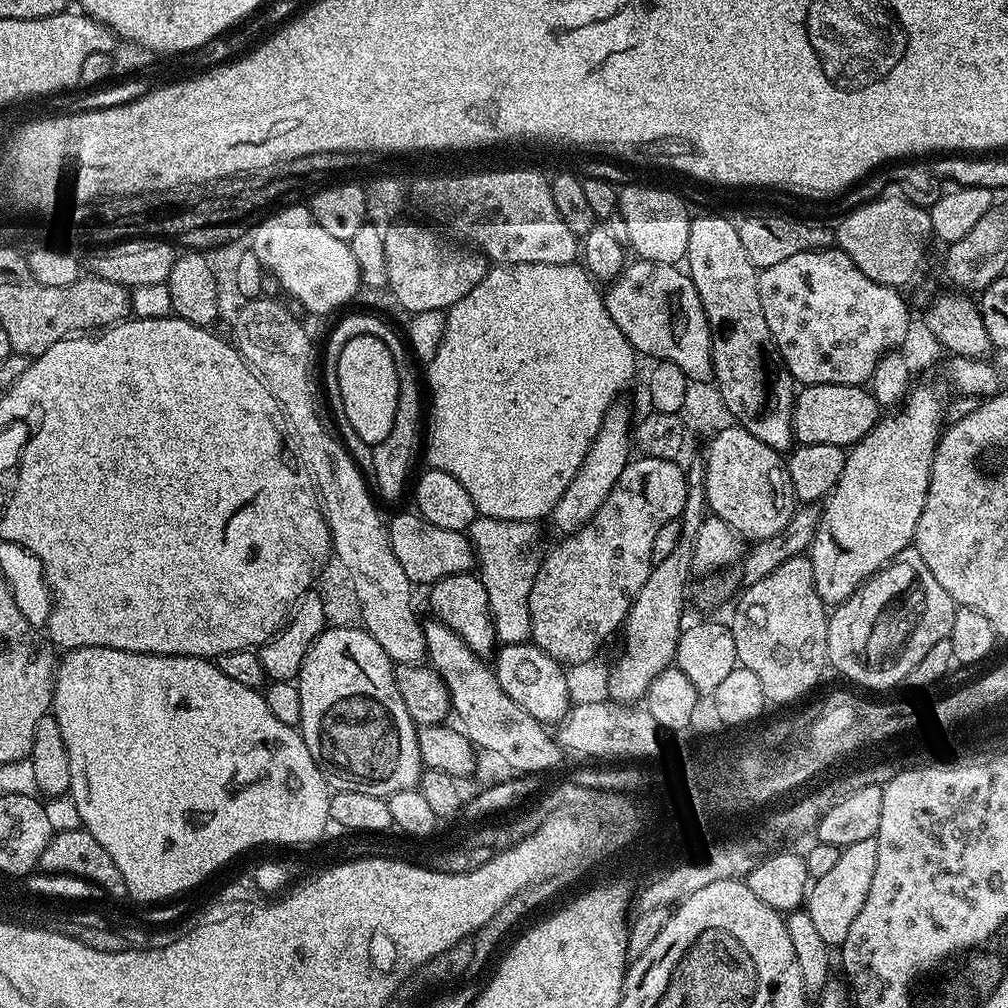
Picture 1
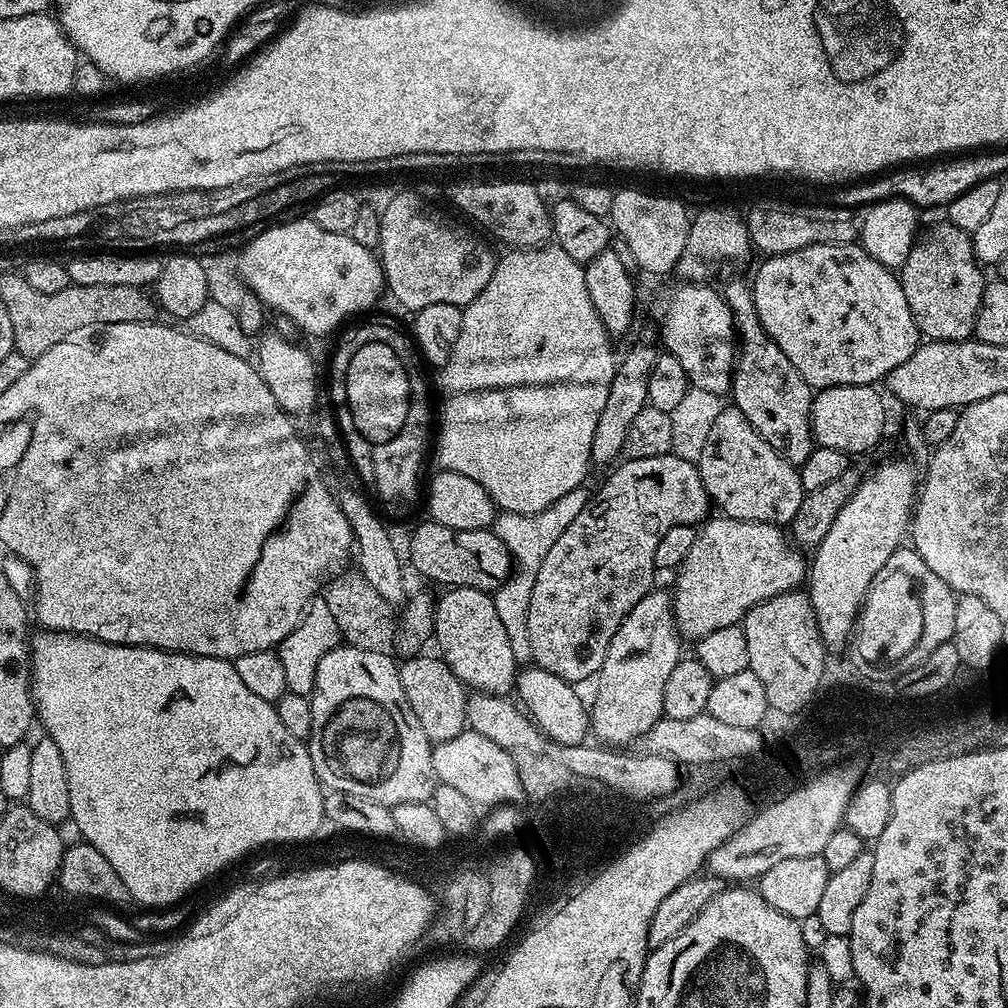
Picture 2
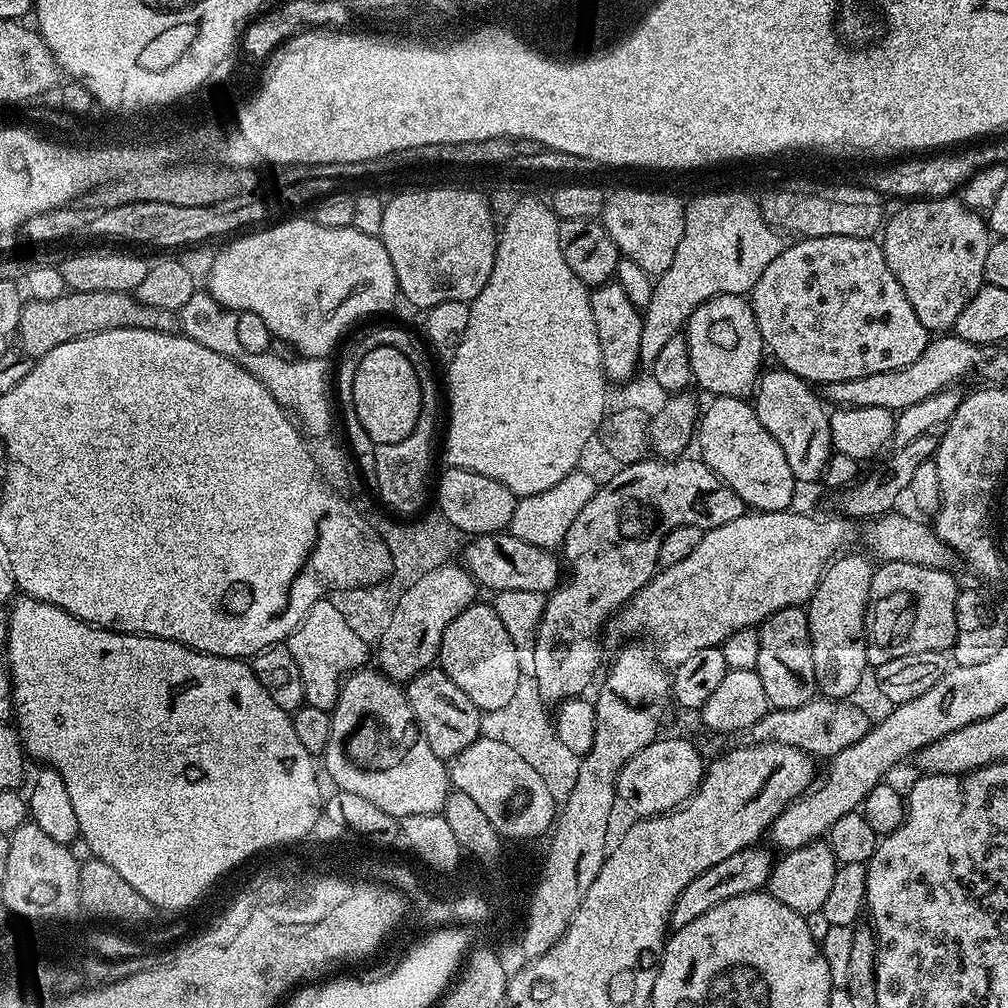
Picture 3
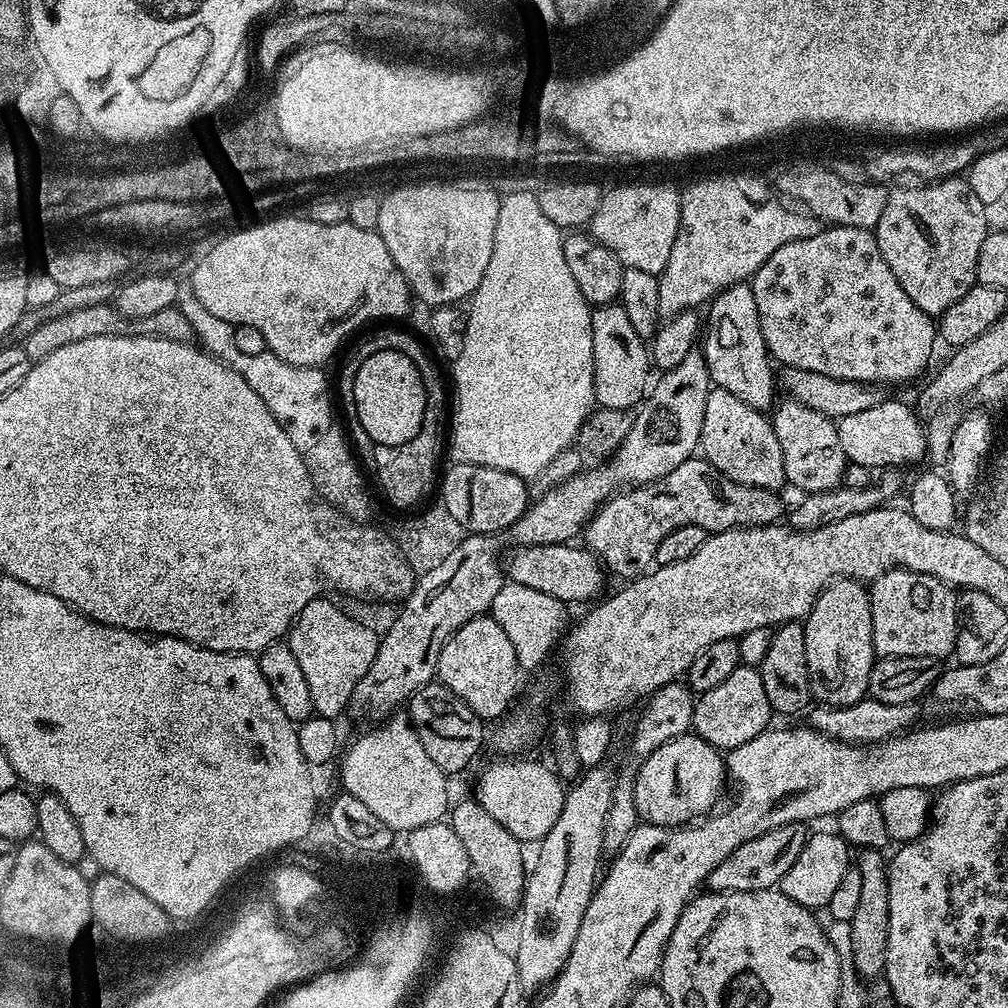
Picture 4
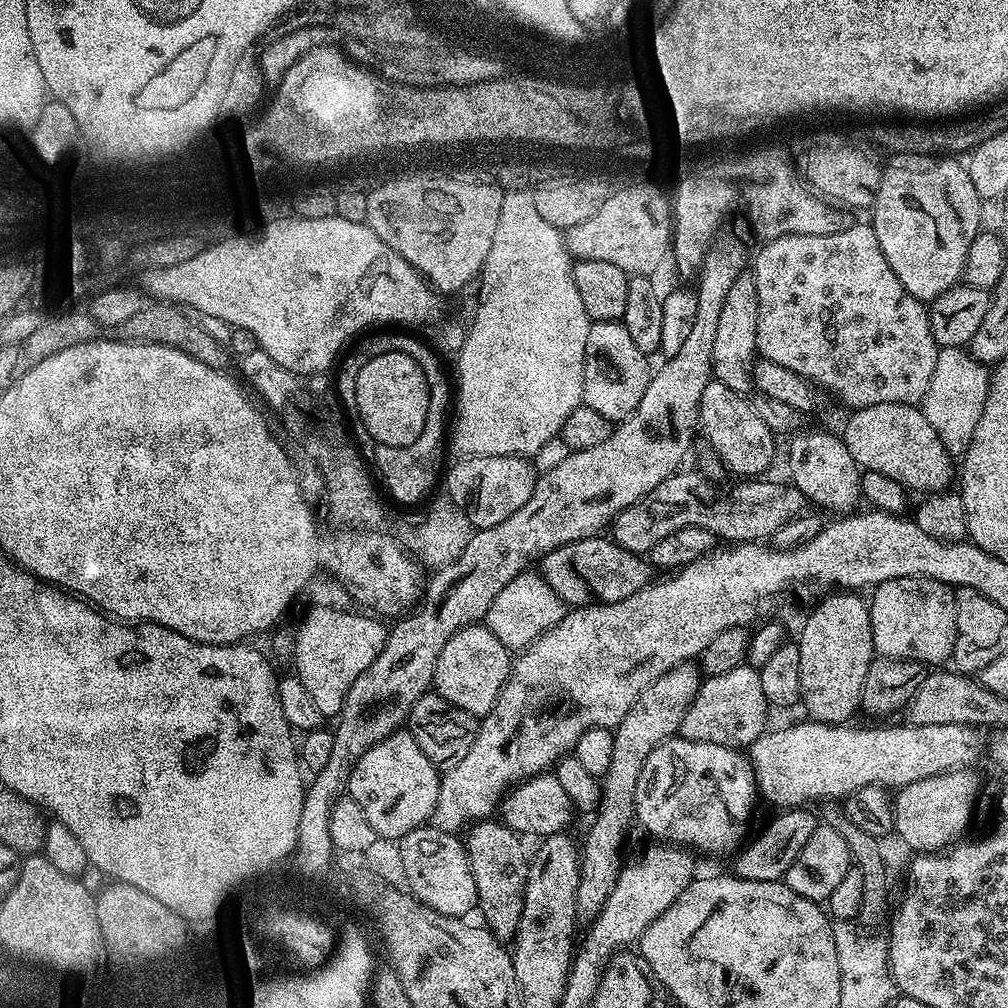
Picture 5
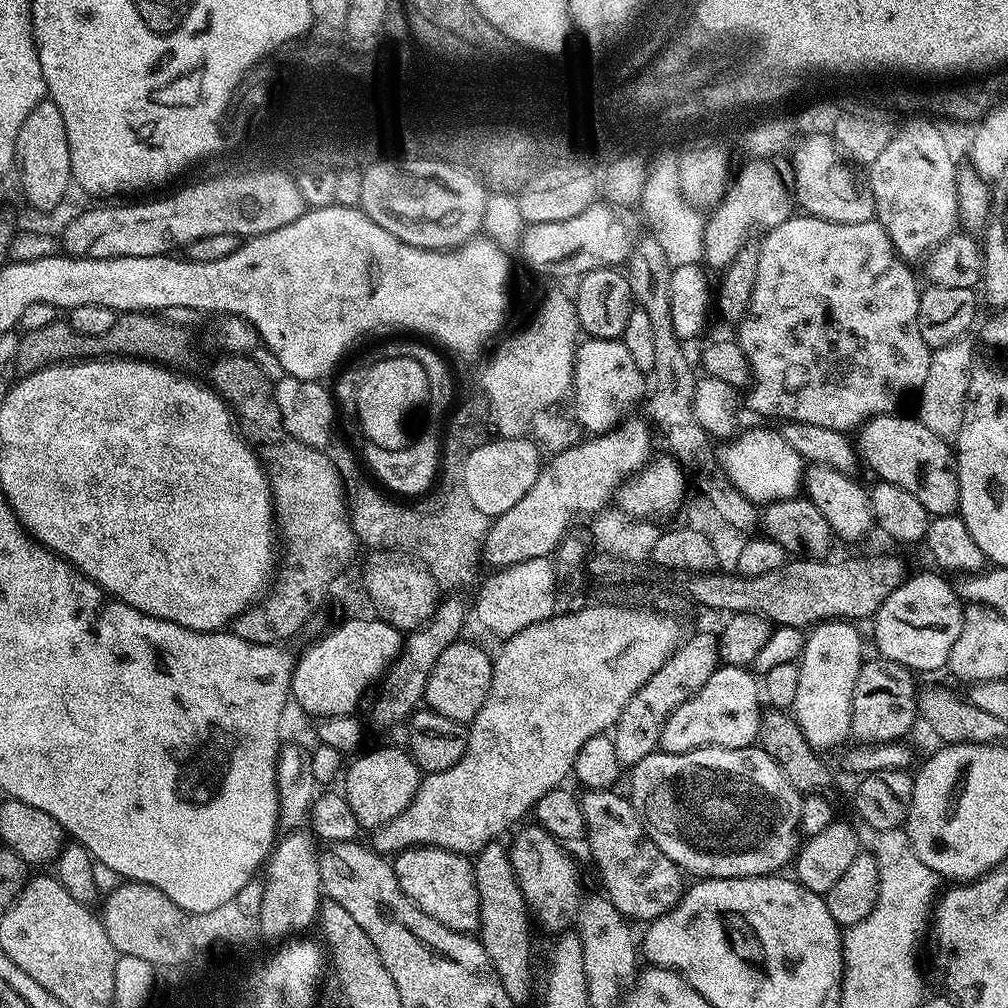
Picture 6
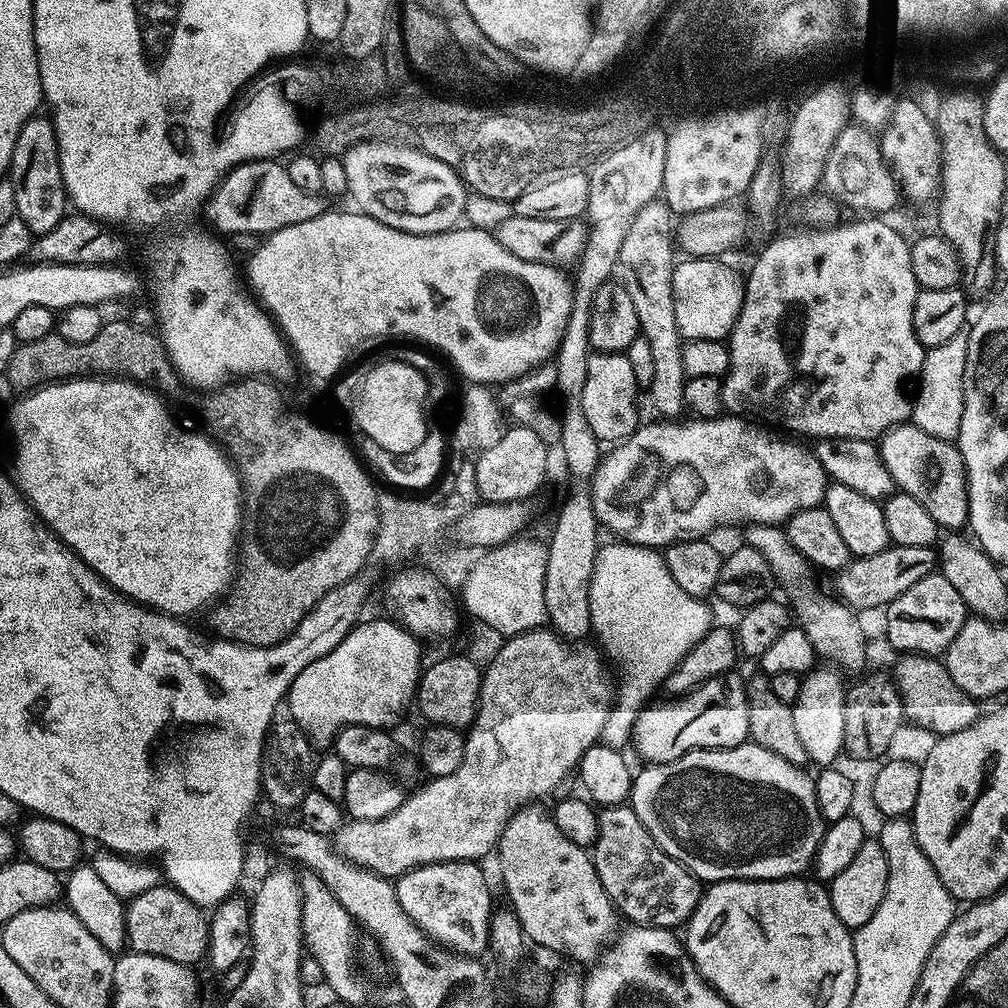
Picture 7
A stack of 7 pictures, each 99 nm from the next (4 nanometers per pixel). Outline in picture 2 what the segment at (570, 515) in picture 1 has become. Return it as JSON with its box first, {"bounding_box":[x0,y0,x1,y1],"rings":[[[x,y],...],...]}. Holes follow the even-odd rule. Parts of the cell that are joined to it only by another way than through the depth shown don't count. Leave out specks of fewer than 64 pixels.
{"bounding_box":[591,344,658,465],"rings":[[[636,344],[617,363],[614,382],[610,382],[610,394],[606,394],[606,406],[598,414],[598,426],[594,426],[591,463],[611,465],[624,451],[626,434],[630,432],[630,422],[634,422],[638,410],[649,407],[648,379],[658,352],[648,344]]]}

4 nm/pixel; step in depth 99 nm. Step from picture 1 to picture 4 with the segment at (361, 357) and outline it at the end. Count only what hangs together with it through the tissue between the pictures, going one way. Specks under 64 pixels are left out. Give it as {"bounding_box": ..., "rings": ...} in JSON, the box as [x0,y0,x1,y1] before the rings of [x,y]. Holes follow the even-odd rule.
{"bounding_box":[353,350,426,446],"rings":[[[378,350],[362,362],[354,374],[353,406],[375,445],[402,446],[422,430],[426,414],[426,390],[418,366],[406,354],[394,350]]]}

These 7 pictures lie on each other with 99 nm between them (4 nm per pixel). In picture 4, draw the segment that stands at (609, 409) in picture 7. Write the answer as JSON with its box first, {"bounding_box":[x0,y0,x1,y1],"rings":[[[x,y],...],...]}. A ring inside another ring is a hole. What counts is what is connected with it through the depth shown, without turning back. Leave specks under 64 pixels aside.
{"bounding_box":[592,302,650,410],"rings":[[[618,302],[599,305],[592,313],[592,381],[595,403],[610,410],[635,409],[650,384],[648,368],[650,352],[646,341],[636,333],[634,326],[630,326],[630,318],[624,307]]]}

